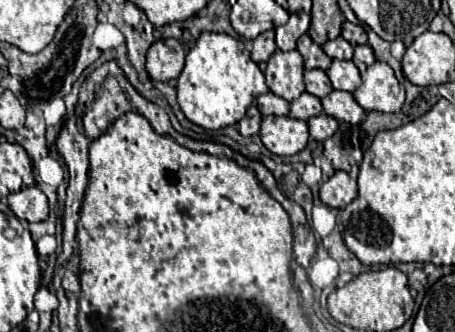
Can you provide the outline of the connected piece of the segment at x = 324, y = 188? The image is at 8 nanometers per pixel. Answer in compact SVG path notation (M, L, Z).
M335 171L335 175L321 185L319 197L325 205L343 209L357 195L357 181L353 181L345 171Z

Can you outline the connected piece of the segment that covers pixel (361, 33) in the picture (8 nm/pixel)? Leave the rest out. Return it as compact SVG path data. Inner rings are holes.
M349 21L343 23L341 37L345 37L351 45L364 45L367 43L367 33L361 25L353 25Z

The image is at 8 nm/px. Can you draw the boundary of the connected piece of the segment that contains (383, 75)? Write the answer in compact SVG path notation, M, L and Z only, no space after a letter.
M375 61L363 73L363 83L353 91L353 97L365 111L397 113L405 101L405 89L387 63Z

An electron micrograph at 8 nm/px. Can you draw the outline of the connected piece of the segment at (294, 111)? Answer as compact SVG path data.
M303 93L299 99L295 99L295 101L291 101L291 117L293 119L303 119L303 121L307 121L307 119L311 119L311 117L315 117L315 115L321 115L323 113L323 107L321 107L321 99L319 97L315 97L315 95L311 95L311 93Z

